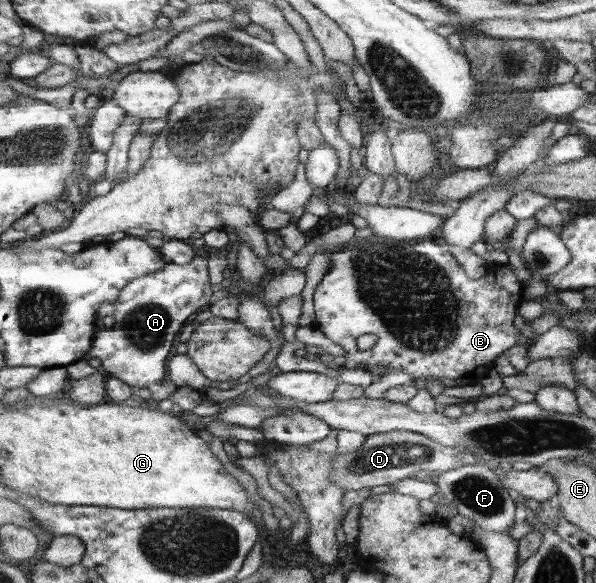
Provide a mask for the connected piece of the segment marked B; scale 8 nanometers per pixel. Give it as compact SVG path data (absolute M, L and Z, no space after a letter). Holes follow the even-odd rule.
M366 240L356 242L342 248L338 251L330 252L332 254L332 263L330 263L330 271L326 273L326 277L322 279L322 282L316 288L315 295L313 296L315 318L314 325L322 330L328 338L332 338L336 344L340 344L344 350L346 350L346 362L345 367L348 369L358 369L358 366L362 364L366 365L366 370L372 373L374 379L381 378L394 370L406 370L409 374L415 377L415 381L418 383L422 379L435 378L440 381L444 388L458 387L478 383L481 378L487 375L487 373L494 369L494 362L500 354L504 354L506 350L510 350L512 346L516 346L523 340L521 338L522 331L518 330L514 326L514 318L518 314L518 306L520 306L522 298L522 289L524 284L518 280L518 276L514 274L512 266L509 262L505 265L490 266L488 272L474 280L468 276L464 266L456 260L456 257L450 253L450 249L445 245L436 244L432 240L421 241L418 243L409 242L388 242L388 241L374 241ZM364 334L375 334L377 336L376 343L372 348L360 352L360 356L353 356L358 354L358 338L364 336Z

